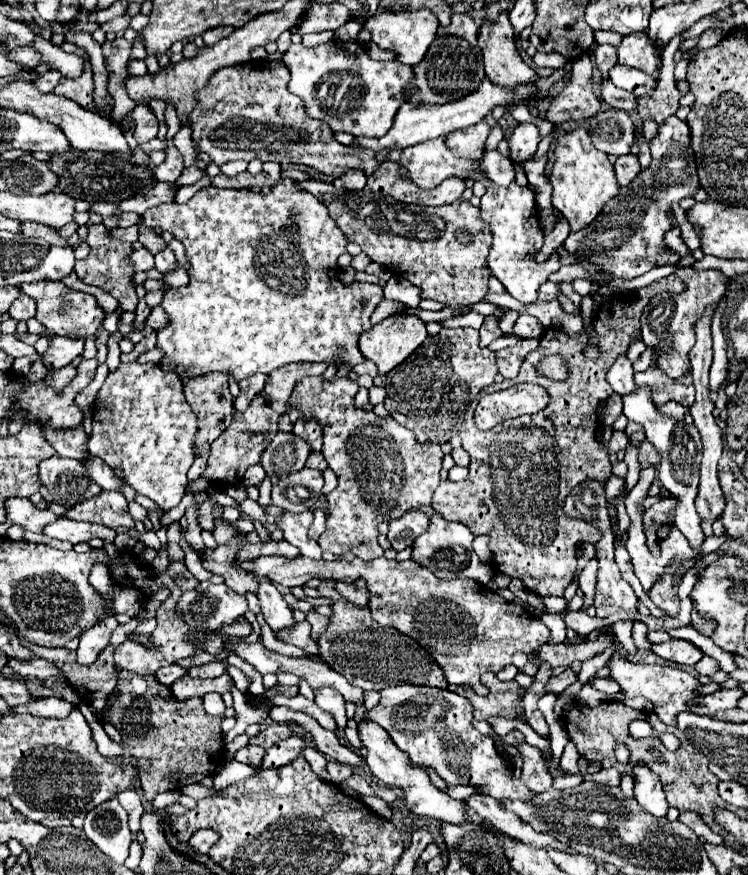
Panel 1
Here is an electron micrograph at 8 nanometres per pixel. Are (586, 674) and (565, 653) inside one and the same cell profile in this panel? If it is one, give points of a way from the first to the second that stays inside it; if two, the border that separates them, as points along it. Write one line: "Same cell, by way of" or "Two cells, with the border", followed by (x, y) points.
Two cells, with the border (582, 664), (594, 658), (595, 656), (602, 654), (607, 648), (610, 648), (610, 646), (612, 646), (613, 644)

